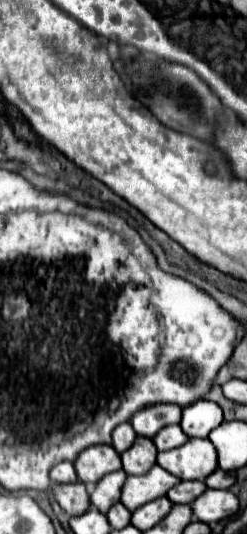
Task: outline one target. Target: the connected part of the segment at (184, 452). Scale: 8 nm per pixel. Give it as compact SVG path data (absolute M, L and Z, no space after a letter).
M190 439L182 447L158 453L158 465L182 481L204 481L218 467L218 455L208 439Z

